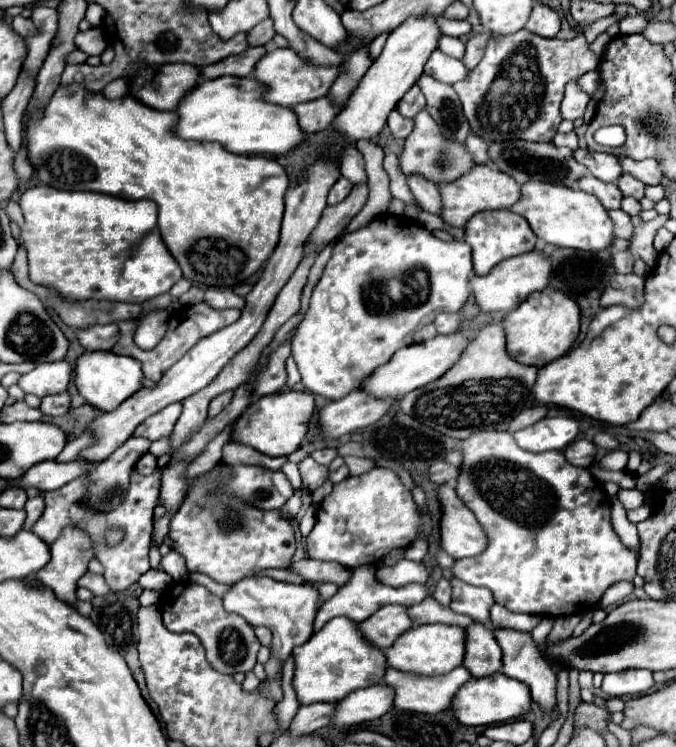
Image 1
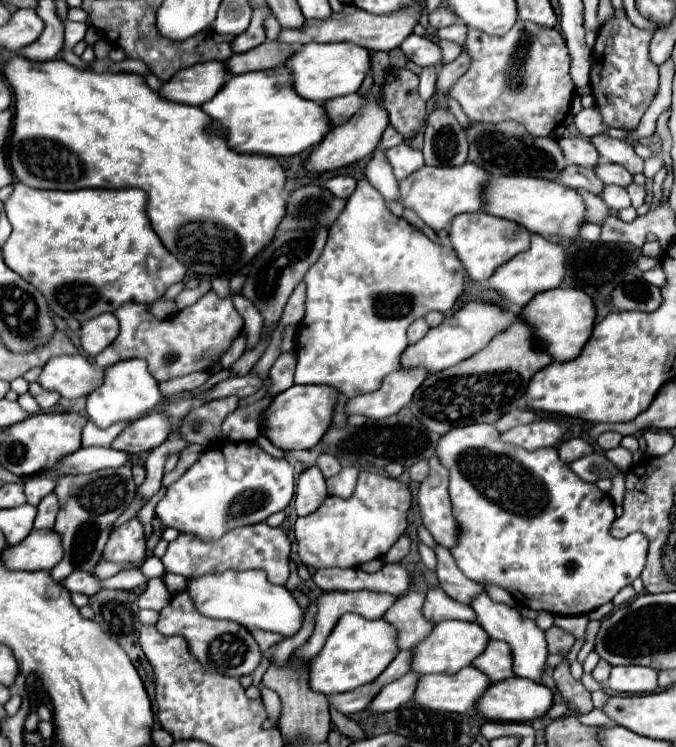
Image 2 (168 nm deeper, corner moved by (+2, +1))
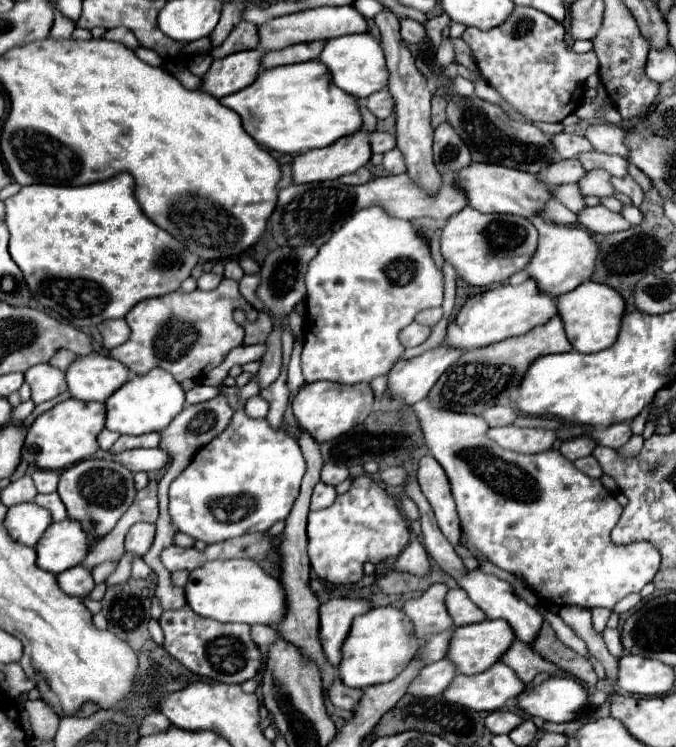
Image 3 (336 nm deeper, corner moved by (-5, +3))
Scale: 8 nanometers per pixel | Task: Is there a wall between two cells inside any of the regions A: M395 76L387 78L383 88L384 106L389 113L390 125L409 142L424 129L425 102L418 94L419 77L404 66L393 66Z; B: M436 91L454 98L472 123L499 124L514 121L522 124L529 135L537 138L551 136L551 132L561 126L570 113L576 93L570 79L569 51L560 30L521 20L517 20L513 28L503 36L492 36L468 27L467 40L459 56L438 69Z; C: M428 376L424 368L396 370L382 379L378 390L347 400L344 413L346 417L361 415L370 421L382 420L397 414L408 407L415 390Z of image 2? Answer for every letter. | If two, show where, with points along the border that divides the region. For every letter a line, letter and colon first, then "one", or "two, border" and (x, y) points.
A: one
B: two, border (464, 49), (471, 59), (470, 64), (450, 86), (447, 90), (448, 93)
C: one

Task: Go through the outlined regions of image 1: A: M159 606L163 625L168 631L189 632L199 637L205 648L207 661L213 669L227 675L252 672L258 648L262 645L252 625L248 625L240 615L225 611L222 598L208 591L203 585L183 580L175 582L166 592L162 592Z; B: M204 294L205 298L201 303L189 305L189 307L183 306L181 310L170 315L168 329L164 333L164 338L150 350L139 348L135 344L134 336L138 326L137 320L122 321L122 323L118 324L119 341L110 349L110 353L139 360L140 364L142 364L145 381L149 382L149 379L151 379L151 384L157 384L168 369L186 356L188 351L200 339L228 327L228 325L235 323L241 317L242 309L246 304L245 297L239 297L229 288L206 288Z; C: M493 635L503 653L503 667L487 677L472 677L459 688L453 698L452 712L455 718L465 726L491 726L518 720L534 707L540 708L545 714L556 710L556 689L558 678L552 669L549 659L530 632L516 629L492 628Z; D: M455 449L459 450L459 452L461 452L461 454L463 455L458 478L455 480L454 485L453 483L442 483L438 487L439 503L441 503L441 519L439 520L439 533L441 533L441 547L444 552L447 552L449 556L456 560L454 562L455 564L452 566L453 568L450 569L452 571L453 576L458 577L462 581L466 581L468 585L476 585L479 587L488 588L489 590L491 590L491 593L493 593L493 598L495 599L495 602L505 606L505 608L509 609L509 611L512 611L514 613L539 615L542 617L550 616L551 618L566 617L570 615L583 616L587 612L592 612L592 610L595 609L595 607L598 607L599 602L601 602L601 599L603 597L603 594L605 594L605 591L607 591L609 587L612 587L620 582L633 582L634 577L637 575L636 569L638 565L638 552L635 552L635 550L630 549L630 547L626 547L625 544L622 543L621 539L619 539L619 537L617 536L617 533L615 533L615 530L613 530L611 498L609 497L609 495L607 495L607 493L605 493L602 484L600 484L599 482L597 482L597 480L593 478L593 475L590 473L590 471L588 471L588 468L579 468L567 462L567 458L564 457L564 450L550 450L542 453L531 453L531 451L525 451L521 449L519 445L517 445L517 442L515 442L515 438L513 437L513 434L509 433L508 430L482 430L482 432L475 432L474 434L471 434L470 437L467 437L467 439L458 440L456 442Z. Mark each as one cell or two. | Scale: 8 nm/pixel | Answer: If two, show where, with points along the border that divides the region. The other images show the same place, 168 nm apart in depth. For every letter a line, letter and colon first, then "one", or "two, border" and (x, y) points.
A: one
B: two, border (203, 300), (215, 308), (234, 307), (241, 310)
C: two, border (501, 672), (520, 680), (527, 686), (533, 707)
D: two, border (454, 485), (456, 496), (474, 515), (487, 539), (485, 548), (477, 555), (456, 560)

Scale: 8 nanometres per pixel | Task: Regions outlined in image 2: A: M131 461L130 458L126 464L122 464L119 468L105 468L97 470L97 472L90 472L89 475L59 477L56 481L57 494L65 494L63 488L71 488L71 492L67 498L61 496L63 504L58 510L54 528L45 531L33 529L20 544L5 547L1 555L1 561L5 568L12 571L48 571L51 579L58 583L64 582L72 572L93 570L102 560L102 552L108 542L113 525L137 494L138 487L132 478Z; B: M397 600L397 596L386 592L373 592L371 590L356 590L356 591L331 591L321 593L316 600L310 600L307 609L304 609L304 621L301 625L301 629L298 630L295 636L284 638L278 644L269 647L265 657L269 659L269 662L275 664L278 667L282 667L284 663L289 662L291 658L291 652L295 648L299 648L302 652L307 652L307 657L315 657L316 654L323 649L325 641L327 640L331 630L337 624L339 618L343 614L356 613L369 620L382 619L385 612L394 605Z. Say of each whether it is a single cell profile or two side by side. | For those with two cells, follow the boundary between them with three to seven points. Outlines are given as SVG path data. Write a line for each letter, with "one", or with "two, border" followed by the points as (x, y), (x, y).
A: two, border (52, 528), (60, 540), (61, 558), (50, 571)
B: two, border (316, 599), (317, 610), (313, 629), (302, 648)

